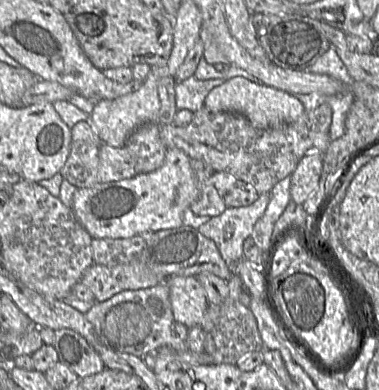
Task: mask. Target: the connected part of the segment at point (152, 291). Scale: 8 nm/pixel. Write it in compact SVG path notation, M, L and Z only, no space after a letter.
M167 283L150 288L123 290L105 301L96 302L84 315L103 345L116 352L138 357L169 344L171 325L174 322Z

